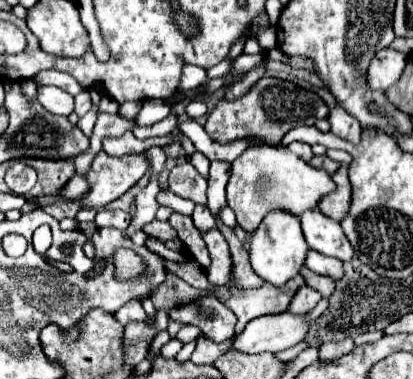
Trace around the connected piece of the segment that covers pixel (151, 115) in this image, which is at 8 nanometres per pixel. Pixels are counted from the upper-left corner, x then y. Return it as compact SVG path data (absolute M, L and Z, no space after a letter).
M148 100L142 104L140 114L136 114L132 120L136 122L136 126L152 126L164 120L168 112L170 112L170 106L164 104L164 100Z

